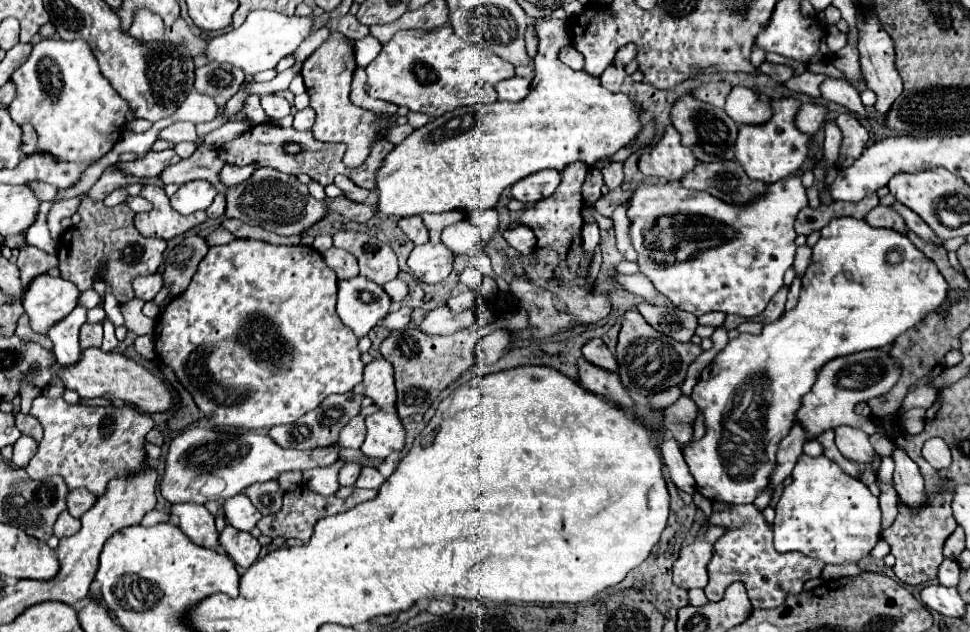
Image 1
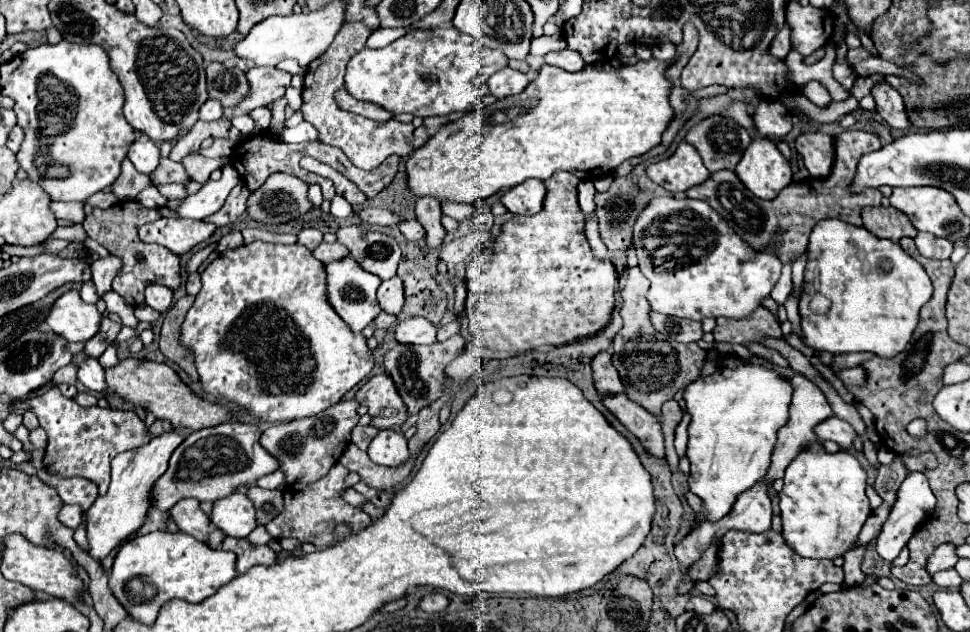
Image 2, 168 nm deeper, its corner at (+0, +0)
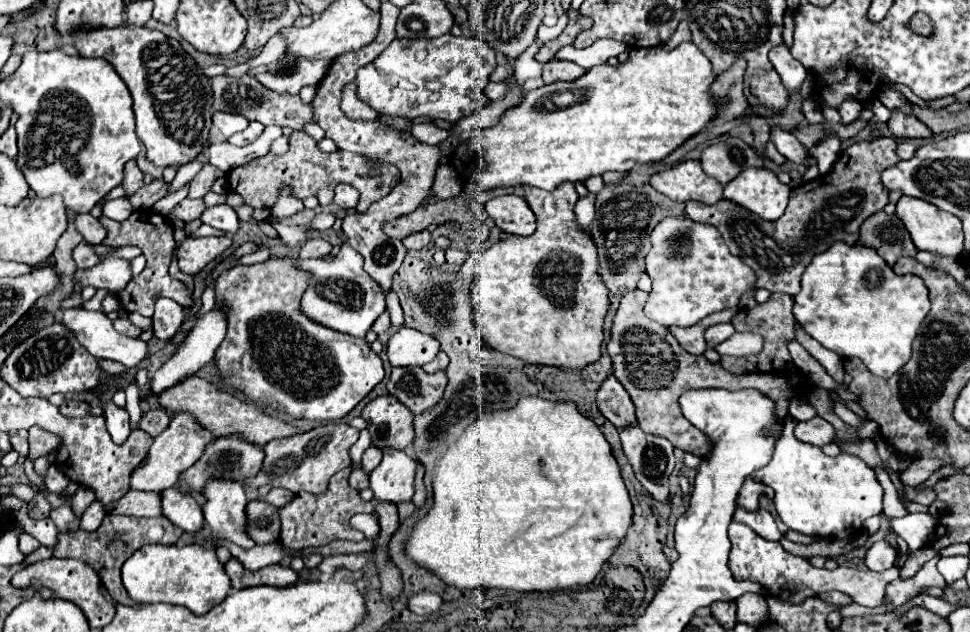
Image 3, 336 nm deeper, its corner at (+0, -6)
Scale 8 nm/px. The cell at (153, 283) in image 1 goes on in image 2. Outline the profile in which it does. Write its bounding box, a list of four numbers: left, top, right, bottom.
[146,285,172,313]

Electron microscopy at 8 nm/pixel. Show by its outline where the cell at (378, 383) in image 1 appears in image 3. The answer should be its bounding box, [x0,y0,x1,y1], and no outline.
[362,395,414,449]

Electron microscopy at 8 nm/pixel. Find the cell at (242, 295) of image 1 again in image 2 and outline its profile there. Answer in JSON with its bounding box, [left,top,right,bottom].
[180,241,374,423]

